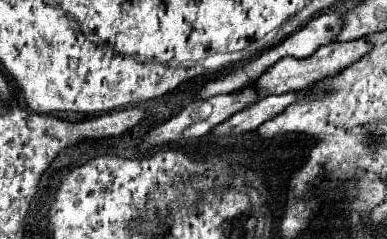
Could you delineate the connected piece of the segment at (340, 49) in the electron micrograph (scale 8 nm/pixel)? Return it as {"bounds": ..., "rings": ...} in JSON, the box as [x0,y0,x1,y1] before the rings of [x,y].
{"bounds":[255,38,371,96],"rings":[[[359,38],[353,42],[331,42],[325,44],[321,48],[317,48],[317,52],[313,52],[313,56],[307,56],[303,60],[297,58],[283,58],[277,64],[273,64],[273,68],[269,68],[257,82],[255,86],[261,90],[261,96],[269,96],[269,94],[283,94],[289,90],[303,90],[303,88],[311,88],[313,84],[325,80],[325,78],[333,78],[337,76],[341,70],[345,70],[349,64],[361,60],[361,56],[365,56],[371,50],[371,42]]]}

